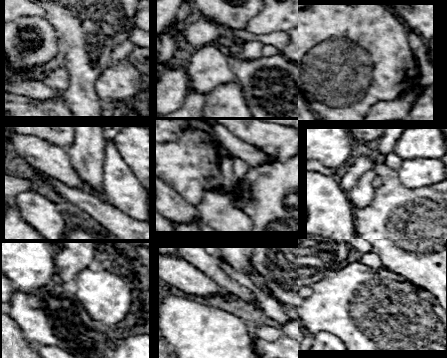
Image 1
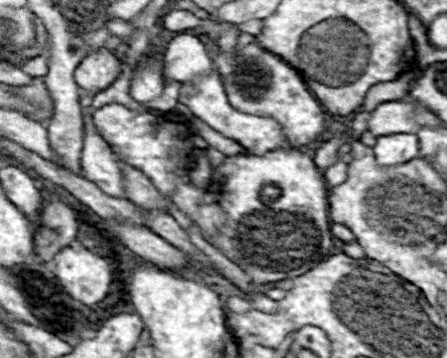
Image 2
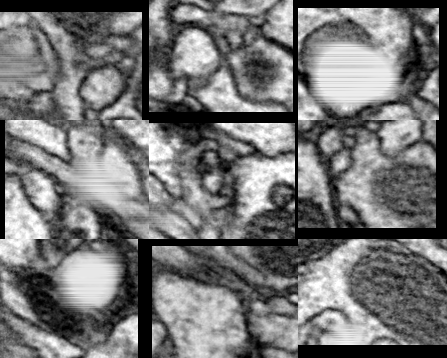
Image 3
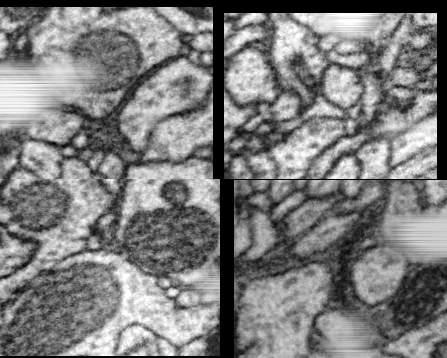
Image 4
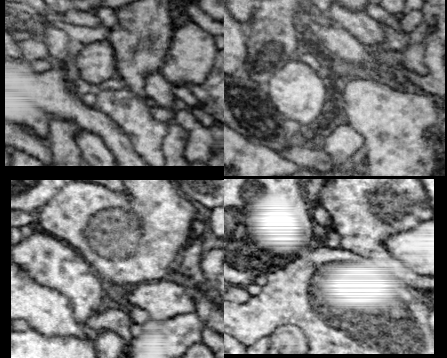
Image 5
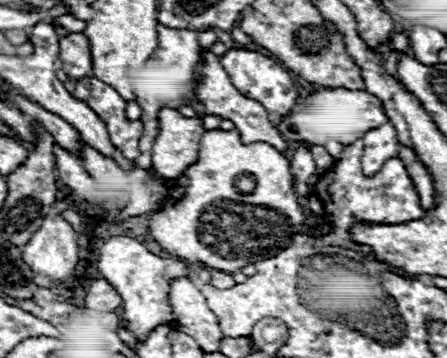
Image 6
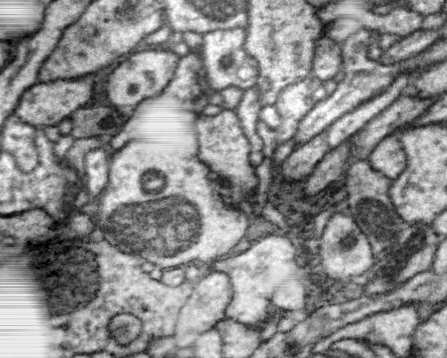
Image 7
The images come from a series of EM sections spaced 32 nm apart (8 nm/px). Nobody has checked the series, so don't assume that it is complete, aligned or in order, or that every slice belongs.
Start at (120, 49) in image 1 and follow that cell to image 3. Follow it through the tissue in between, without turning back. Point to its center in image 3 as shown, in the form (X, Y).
(100, 50)

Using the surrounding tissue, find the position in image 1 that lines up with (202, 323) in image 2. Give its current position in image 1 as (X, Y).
(228, 348)

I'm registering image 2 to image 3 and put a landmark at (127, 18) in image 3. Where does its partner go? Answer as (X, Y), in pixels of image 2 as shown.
(123, 5)

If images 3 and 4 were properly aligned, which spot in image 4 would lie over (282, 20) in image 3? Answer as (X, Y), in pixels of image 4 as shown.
(160, 37)

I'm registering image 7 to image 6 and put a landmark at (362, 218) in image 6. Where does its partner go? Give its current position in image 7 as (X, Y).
(34, 211)

